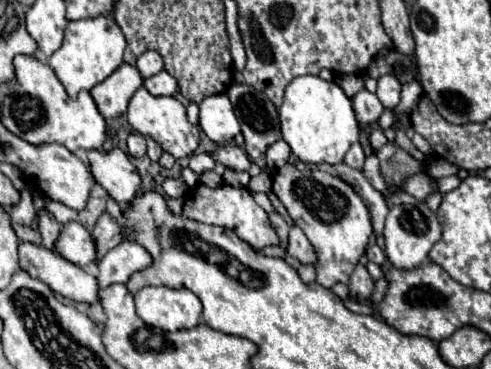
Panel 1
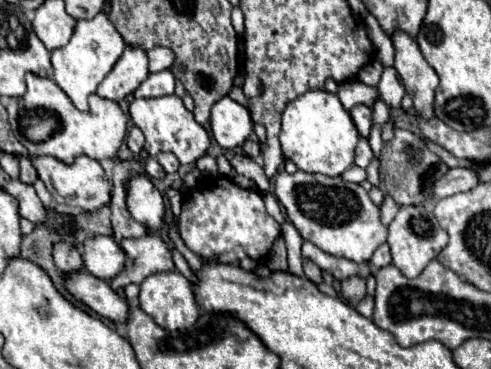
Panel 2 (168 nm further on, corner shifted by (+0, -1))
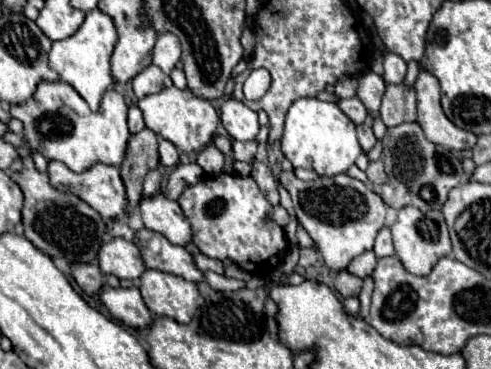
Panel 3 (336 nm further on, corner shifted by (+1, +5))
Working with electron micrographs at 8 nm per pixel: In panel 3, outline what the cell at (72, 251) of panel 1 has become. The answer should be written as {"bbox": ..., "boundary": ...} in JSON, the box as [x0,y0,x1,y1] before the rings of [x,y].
{"bbox":[97,238,145,280],"boundary":[[[113,238],[111,242],[105,242],[97,252],[97,260],[99,270],[105,276],[113,274],[117,278],[135,280],[145,270],[139,248],[123,238]]]}

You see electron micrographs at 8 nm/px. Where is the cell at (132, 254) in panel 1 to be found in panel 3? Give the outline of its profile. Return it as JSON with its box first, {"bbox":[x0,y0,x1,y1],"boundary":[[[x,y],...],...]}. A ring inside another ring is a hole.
{"bbox":[135,228,203,282],"boundary":[[[141,228],[135,232],[135,244],[139,246],[145,268],[177,274],[191,282],[203,280],[203,272],[197,270],[197,266],[193,264],[193,256],[183,246],[171,244],[163,234]],[[149,242],[157,242],[157,246],[151,248]]]}

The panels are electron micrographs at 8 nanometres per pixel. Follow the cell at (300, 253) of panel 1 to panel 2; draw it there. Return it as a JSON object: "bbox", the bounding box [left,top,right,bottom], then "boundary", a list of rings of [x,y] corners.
{"bbox":[302,242,372,280],"boundary":[[[304,242],[302,246],[302,256],[310,258],[312,262],[316,262],[322,270],[330,272],[336,280],[344,280],[348,276],[360,276],[360,278],[368,278],[372,274],[370,262],[364,264],[356,264],[352,260],[344,260],[344,258],[334,258],[322,250],[318,250],[314,244]]]}

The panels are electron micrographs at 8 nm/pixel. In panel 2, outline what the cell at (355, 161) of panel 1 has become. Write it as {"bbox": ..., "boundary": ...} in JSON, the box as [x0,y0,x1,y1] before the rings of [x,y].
{"bbox":[356,138,374,168],"boundary":[[[360,138],[358,140],[358,146],[356,146],[356,166],[360,168],[366,168],[368,162],[374,158],[372,150],[370,150],[370,144],[368,144],[368,138]]]}

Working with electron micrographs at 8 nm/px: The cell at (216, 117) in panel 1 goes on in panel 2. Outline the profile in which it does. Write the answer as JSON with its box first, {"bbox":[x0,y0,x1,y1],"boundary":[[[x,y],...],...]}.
{"bbox":[210,96,254,148],"boundary":[[[228,96],[218,100],[212,106],[210,126],[212,126],[212,134],[216,142],[222,148],[242,146],[254,130],[250,112],[242,104],[230,100]]]}

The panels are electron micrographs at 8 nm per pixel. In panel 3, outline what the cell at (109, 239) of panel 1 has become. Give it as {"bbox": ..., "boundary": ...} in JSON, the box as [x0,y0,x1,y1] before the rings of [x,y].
{"bbox":[119,130,159,214],"boundary":[[[141,130],[139,134],[129,138],[125,160],[119,168],[121,180],[127,190],[127,214],[135,212],[139,200],[141,200],[141,190],[143,190],[143,178],[147,170],[155,168],[159,164],[159,154],[157,154],[157,136],[151,130]]]}

